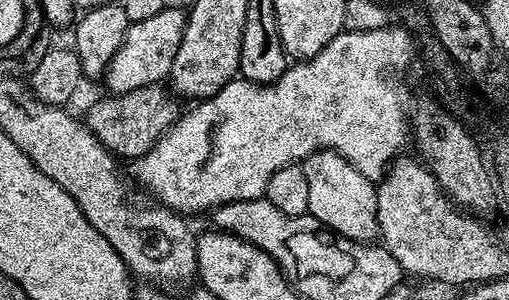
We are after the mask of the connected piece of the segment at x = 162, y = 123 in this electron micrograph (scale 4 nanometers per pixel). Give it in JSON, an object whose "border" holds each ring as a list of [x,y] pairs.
{"border":[[[163,84],[138,87],[129,93],[104,95],[101,101],[89,107],[86,124],[89,131],[117,158],[135,159],[146,155],[146,151],[150,151],[164,132],[175,124],[182,112],[175,100],[177,98]]]}

